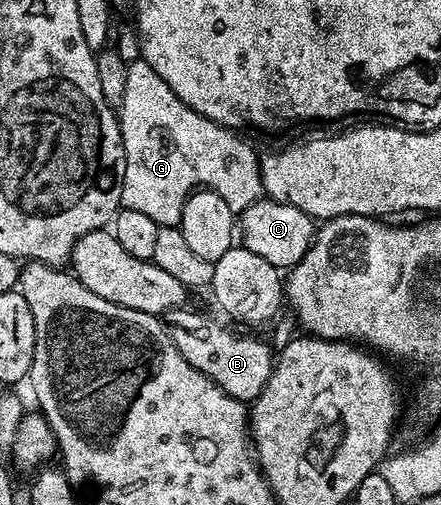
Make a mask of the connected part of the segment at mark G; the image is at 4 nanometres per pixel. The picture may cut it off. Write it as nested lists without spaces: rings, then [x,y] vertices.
[[[142,59],[132,60],[129,64],[128,80],[125,83],[125,94],[122,98],[122,105],[117,109],[119,116],[119,129],[122,137],[123,144],[125,145],[126,153],[126,173],[125,181],[122,182],[122,208],[138,211],[144,213],[144,215],[150,217],[155,221],[159,227],[176,227],[181,222],[182,211],[184,203],[190,196],[190,194],[200,188],[206,188],[215,190],[221,198],[227,203],[229,209],[233,211],[235,215],[242,214],[244,209],[248,208],[249,205],[255,203],[259,199],[264,198],[265,189],[263,183],[263,174],[260,173],[261,159],[260,156],[256,155],[254,149],[241,138],[232,128],[223,127],[217,125],[216,122],[209,121],[208,118],[201,117],[193,109],[189,109],[187,105],[175,93],[169,88],[169,85],[165,81],[161,80],[161,77],[154,72],[153,67]]]

